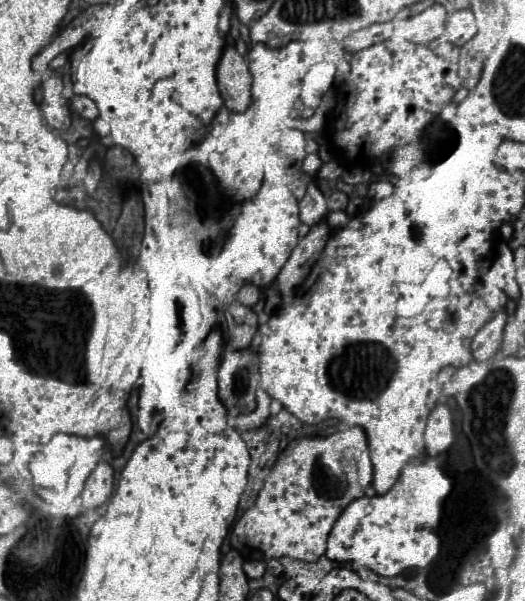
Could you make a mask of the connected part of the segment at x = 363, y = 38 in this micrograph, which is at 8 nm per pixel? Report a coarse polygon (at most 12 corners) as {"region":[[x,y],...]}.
{"region":[[378,23],[352,33],[342,41],[348,53],[386,41],[392,23]]}

